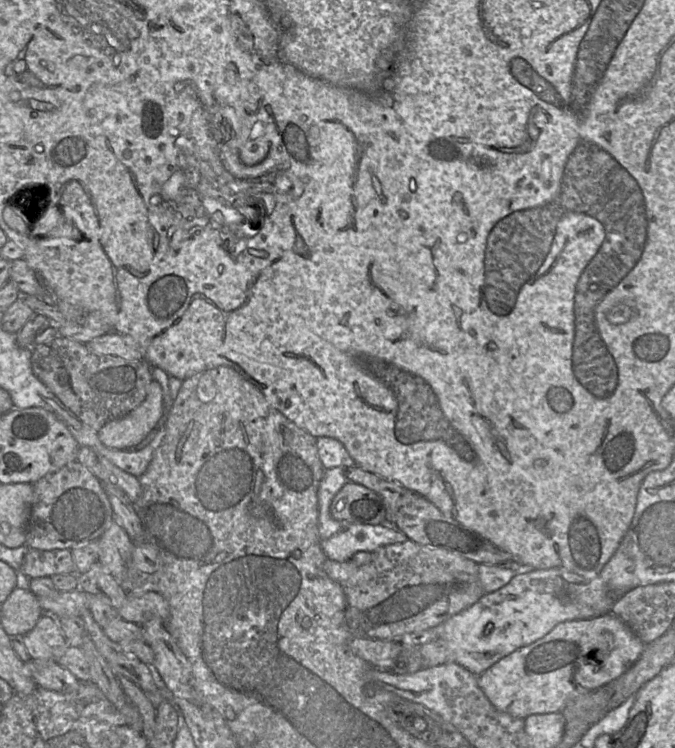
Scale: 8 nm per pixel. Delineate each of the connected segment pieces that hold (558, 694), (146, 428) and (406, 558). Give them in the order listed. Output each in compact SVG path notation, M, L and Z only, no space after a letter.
M607 613L595 618L557 624L537 641L501 658L478 676L489 701L513 717L561 711L572 699L596 690L624 674L640 657L644 643L618 617Z
M152 380L144 401L125 416L106 423L97 431L98 438L107 448L129 449L139 444L155 427L162 410L162 388Z
M407 540L370 553L372 560L363 566L351 561L336 562L329 559L324 564L328 577L344 590L347 600L344 627L351 637L392 640L404 634L429 629L469 608L486 594L478 576L479 564L446 549Z

